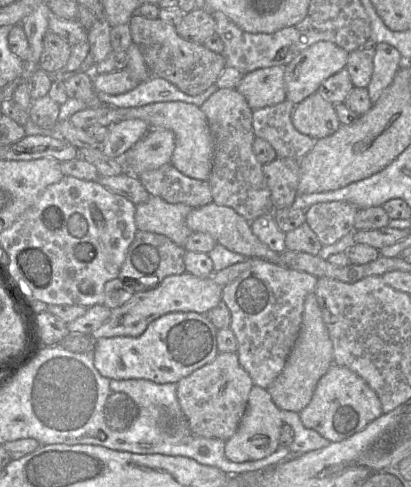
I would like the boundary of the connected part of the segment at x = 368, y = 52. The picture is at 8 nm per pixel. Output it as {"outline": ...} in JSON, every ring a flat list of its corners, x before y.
{"outline":[[368,39,348,54,346,68,354,87,366,88,369,85,373,73,375,50,376,43]]}

